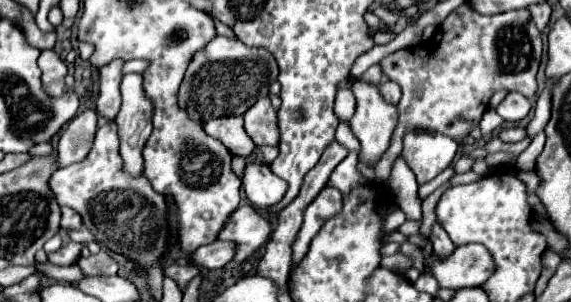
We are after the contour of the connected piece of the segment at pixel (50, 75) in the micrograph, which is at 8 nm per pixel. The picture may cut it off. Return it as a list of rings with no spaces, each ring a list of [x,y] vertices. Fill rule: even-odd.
[[[43,51],[39,57],[39,67],[41,67],[41,83],[43,91],[47,95],[59,97],[65,91],[65,75],[67,75],[67,65],[65,61],[53,51]]]

